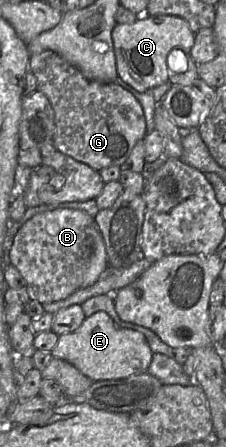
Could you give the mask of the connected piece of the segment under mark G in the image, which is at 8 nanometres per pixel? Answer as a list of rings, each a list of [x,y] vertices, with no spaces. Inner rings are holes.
[[[52,50],[30,55],[28,67],[36,78],[37,90],[48,98],[53,108],[53,145],[57,151],[100,171],[109,166],[121,166],[136,143],[145,138],[146,118],[142,105],[116,82],[88,79]]]

